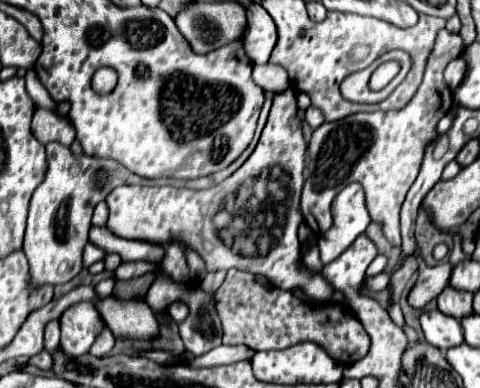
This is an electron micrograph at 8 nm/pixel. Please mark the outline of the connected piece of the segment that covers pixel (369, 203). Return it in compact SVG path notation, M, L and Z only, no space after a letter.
M440 30L436 38L436 46L430 54L430 60L426 64L424 80L416 92L416 96L402 108L402 110L390 110L390 112L358 112L352 114L340 122L324 122L320 128L314 130L312 140L308 144L310 150L310 164L306 168L306 182L302 190L302 214L304 222L310 226L314 234L324 234L330 228L330 204L332 200L348 186L348 182L358 182L364 188L366 194L366 208L370 212L370 218L374 222L380 222L384 226L384 236L392 246L402 246L402 236L400 236L400 206L406 198L406 192L410 190L412 182L416 180L416 174L420 172L422 158L426 152L428 142L434 142L438 138L436 124L440 118L452 108L452 90L444 82L444 68L448 62L458 58L464 52L464 42L460 36L450 34L446 30Z

